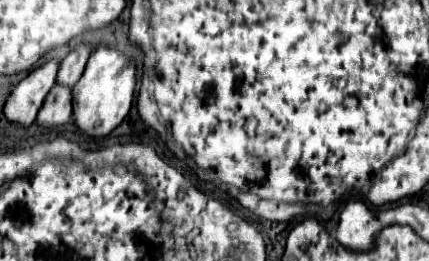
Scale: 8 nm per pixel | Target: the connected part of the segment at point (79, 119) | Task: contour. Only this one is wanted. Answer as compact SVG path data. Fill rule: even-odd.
M104 45L96 47L86 63L82 77L72 89L74 125L88 137L106 137L128 115L134 99L134 87L136 87L136 67L132 59L128 59L114 47Z

